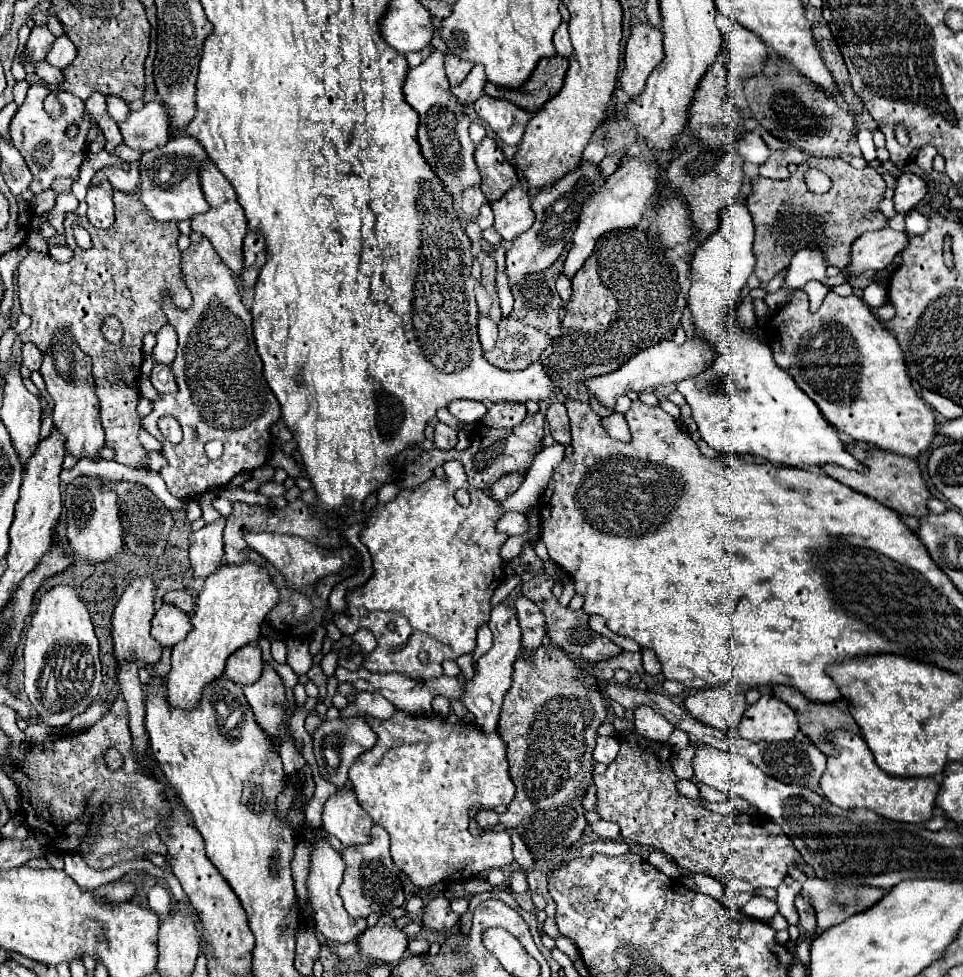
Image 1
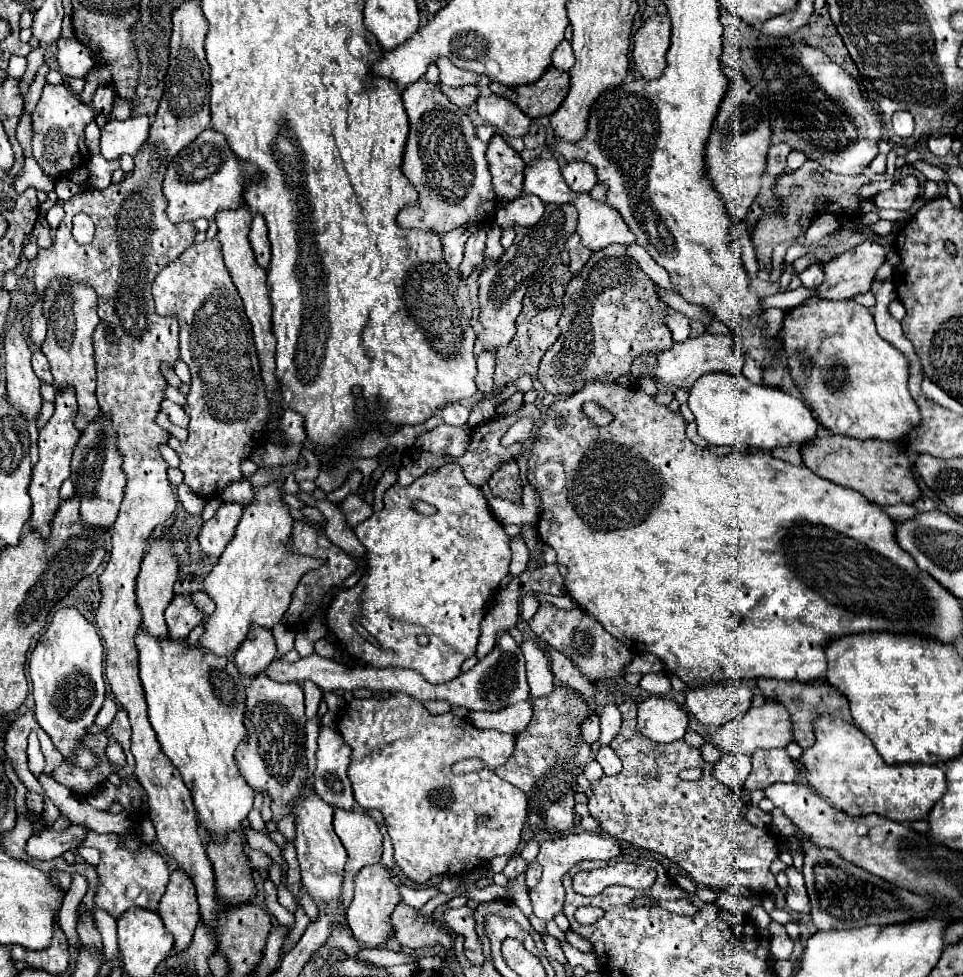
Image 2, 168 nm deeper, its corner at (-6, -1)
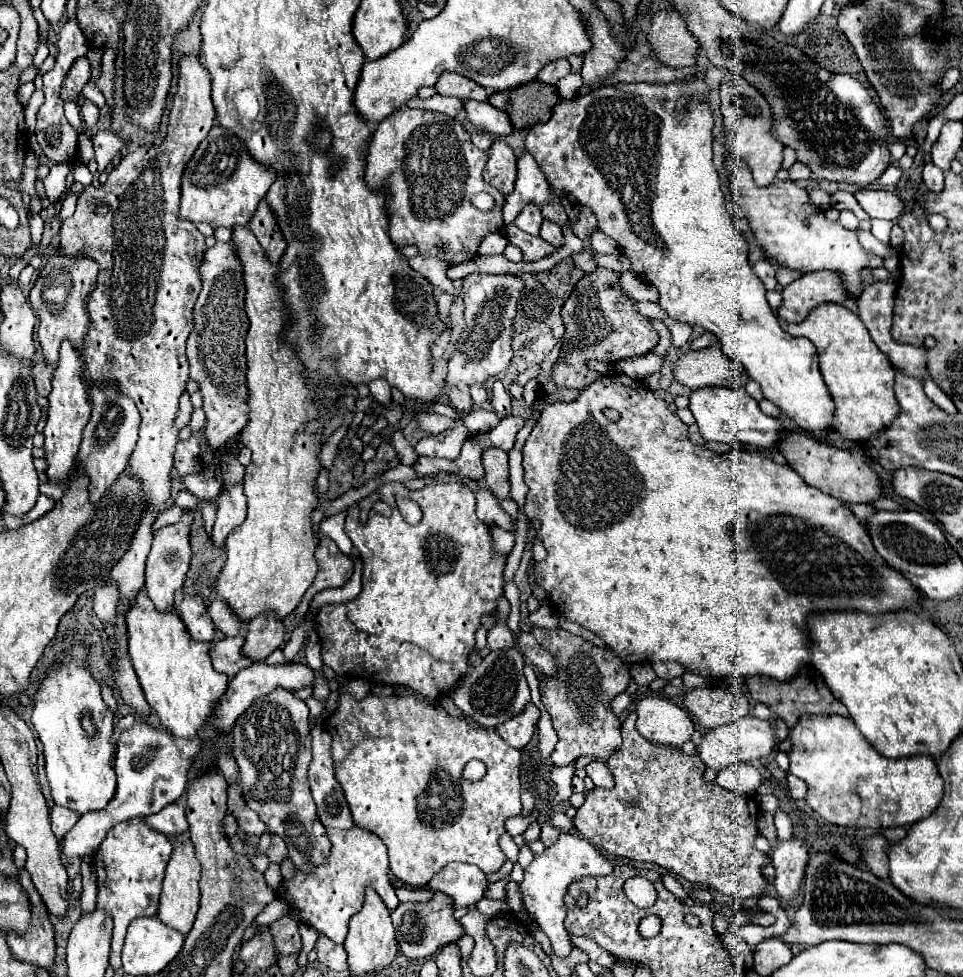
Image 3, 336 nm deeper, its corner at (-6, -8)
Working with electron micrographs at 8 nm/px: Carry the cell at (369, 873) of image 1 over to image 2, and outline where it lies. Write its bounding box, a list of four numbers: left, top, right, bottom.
[346,863,400,947]

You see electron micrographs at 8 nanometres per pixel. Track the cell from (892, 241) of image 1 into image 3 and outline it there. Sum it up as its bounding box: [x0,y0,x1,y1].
[778,272,848,322]

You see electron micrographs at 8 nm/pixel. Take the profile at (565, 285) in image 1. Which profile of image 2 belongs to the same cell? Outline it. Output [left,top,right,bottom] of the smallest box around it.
[566,233,592,273]

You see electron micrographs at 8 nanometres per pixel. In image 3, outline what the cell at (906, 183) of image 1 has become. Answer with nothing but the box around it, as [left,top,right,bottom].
[854,190,904,220]

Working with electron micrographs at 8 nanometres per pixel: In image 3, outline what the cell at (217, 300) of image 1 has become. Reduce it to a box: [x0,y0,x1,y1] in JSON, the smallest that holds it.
[174,242,248,476]

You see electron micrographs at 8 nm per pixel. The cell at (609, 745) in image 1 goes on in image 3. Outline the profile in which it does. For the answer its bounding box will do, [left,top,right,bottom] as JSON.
[586,760,614,788]

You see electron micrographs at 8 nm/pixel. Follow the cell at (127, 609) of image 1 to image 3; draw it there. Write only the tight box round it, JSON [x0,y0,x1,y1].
[146,510,194,612]

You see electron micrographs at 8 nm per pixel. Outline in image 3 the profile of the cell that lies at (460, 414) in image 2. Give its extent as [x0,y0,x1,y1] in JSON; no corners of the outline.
[418,412,456,434]

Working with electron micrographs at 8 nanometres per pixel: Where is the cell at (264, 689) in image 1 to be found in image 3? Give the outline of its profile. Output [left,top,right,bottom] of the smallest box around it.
[232,688,332,872]

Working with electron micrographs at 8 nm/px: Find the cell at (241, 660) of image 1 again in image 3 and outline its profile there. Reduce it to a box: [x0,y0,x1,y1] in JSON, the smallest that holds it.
[242,614,286,662]

